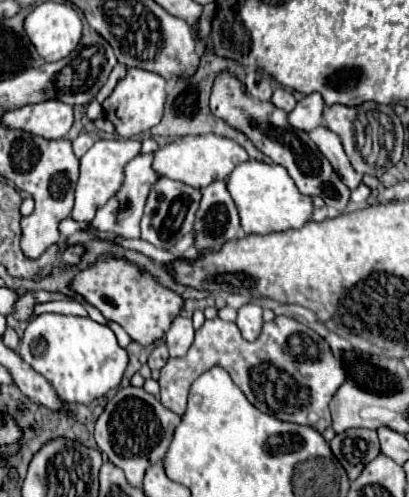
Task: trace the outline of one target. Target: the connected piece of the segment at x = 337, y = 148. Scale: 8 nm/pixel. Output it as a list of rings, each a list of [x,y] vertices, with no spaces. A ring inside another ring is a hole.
[[[315,127],[309,137],[315,141],[315,145],[319,147],[319,151],[329,159],[329,163],[333,165],[333,169],[337,171],[337,175],[343,179],[343,183],[349,187],[349,189],[355,189],[359,183],[361,183],[361,175],[351,167],[345,151],[343,151],[343,145],[341,145],[341,139],[329,131],[327,127]]]

